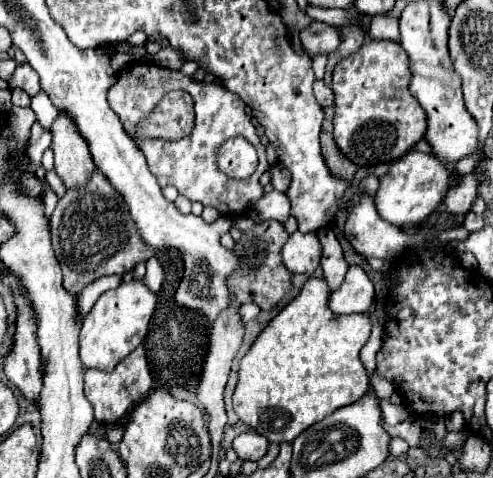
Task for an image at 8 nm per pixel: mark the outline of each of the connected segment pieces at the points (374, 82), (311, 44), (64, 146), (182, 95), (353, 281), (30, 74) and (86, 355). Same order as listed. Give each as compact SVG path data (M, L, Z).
M366 40L334 68L331 88L336 94L334 140L356 166L376 166L398 160L426 134L426 112L408 90L408 56L398 42Z
M314 22L312 26L308 26L300 32L300 42L302 42L304 50L308 52L308 56L314 58L318 54L334 52L340 44L340 34L330 24Z
M62 112L50 126L52 150L56 158L56 172L66 188L80 188L88 184L94 172L94 160L88 152L88 142L76 132L76 124Z
M184 90L168 92L160 104L138 124L138 138L180 140L194 128L194 102Z
M350 266L342 286L328 296L328 308L334 314L366 312L374 302L374 286L360 266Z
M28 64L16 66L16 70L14 70L12 78L8 80L8 84L10 84L10 88L20 88L30 96L36 96L40 92L40 80Z
M128 280L104 292L80 328L80 360L84 368L112 372L116 364L138 348L148 332L148 322L156 308L156 296L140 280Z

